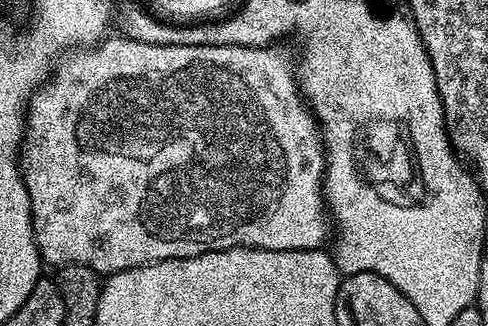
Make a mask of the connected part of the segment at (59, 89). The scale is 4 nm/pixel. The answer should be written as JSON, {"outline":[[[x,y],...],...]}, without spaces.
{"outline":[[[108,36],[95,48],[80,48],[57,61],[48,81],[32,93],[26,111],[26,125],[24,128],[24,144],[20,147],[20,173],[24,175],[26,192],[30,196],[32,205],[32,230],[36,234],[36,247],[40,249],[41,259],[53,268],[61,266],[85,266],[96,271],[101,276],[117,274],[130,268],[149,266],[152,262],[161,262],[167,258],[189,258],[215,250],[229,250],[235,246],[249,246],[255,250],[318,250],[325,245],[324,237],[330,234],[330,218],[326,213],[326,195],[322,189],[324,185],[324,164],[326,155],[319,125],[308,109],[298,85],[298,74],[294,69],[294,62],[287,58],[282,51],[271,46],[159,46],[146,44],[133,38],[123,36]]]}

